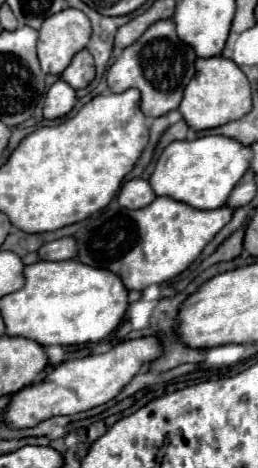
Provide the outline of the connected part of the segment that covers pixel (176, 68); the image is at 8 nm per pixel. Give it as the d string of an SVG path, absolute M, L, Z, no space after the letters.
M172 19L166 21L156 21L142 33L142 37L126 47L122 55L112 63L108 69L106 81L112 93L124 93L130 87L136 87L140 91L140 109L146 117L162 117L168 111L176 109L182 101L184 87L194 75L194 61L196 53L190 45L182 43L176 35L176 27Z

